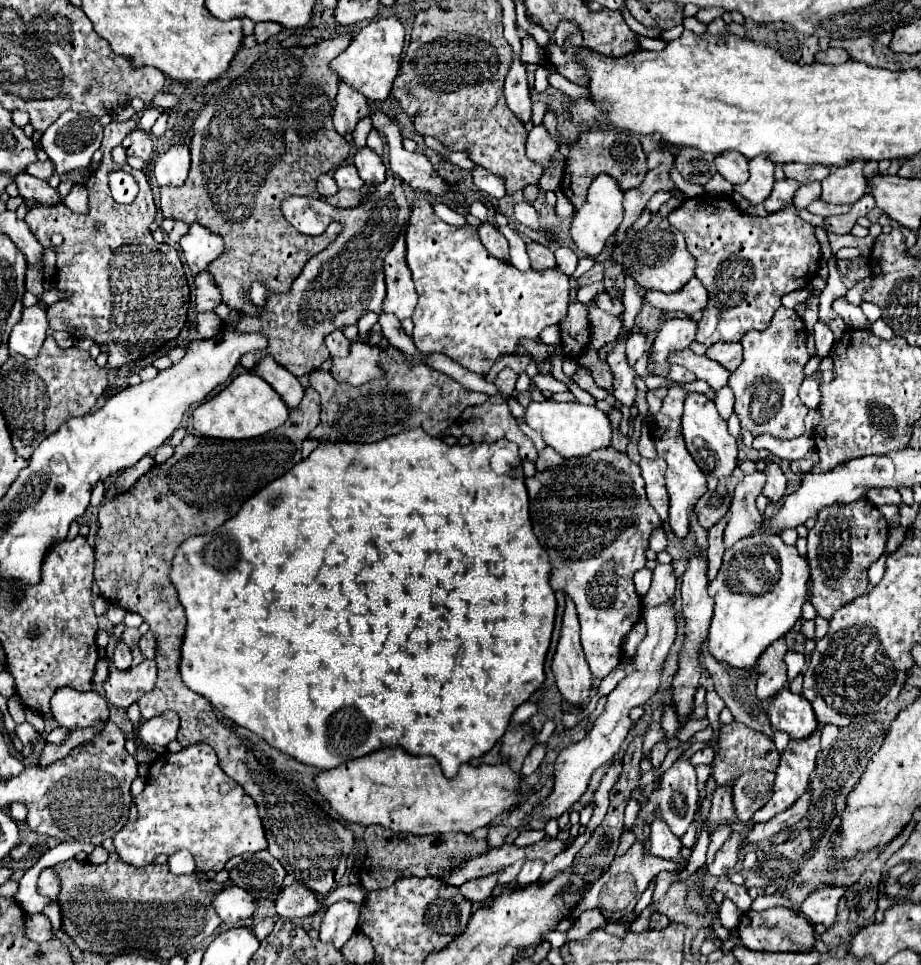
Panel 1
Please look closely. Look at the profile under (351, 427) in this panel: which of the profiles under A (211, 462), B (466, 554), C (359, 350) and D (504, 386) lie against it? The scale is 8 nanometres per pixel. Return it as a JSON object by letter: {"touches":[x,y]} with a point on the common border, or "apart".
{"A":{"touches":[320,407]},"B":{"touches":[384,437]},"C":{"touches":[365,382]},"D":{"touches":[472,405]}}

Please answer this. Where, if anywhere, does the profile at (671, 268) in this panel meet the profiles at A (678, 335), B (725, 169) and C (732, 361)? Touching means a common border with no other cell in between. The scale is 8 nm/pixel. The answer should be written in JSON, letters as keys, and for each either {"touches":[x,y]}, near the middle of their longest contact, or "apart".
{"A":"apart","B":"apart","C":"apart"}

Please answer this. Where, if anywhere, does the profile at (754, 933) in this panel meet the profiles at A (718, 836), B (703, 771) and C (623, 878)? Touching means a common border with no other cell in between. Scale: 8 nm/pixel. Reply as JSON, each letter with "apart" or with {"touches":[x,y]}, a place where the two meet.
{"A":"apart","B":"apart","C":"apart"}

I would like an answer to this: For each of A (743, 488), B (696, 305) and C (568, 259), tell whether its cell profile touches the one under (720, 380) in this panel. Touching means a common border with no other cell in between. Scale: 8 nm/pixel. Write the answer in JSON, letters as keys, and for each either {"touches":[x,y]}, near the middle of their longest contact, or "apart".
{"A":"apart","B":"apart","C":"apart"}

